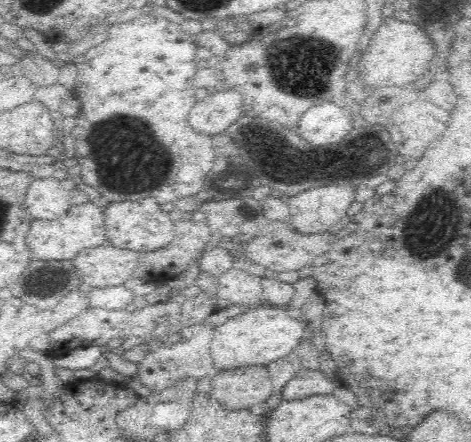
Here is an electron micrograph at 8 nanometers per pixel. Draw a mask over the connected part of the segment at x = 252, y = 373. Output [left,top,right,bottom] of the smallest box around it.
[211,365,273,411]

